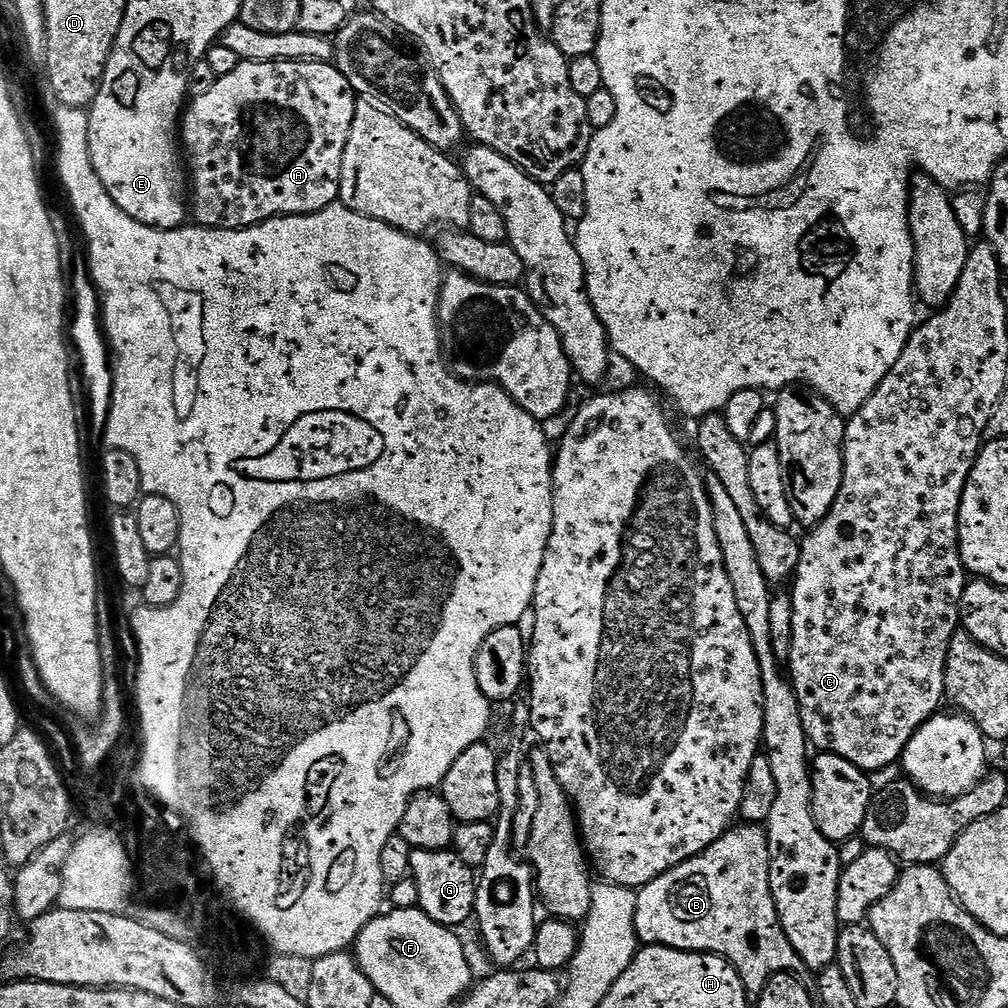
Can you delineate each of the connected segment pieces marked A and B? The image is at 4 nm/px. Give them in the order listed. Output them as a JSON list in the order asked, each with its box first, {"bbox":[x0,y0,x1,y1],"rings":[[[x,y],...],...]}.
[{"bbox":[182,60,356,228],"rings":[[[271,60],[270,62],[243,61],[230,74],[221,76],[206,94],[195,97],[187,105],[182,117],[182,148],[190,165],[190,212],[195,223],[202,228],[249,228],[272,220],[275,216],[301,216],[314,214],[340,198],[342,178],[342,154],[346,154],[346,142],[350,138],[350,126],[354,126],[356,92],[350,86],[346,74],[339,72],[335,63],[322,60]]]},{"bbox":[636,822,802,998],"rings":[[[744,822],[739,826],[741,828],[729,827],[705,852],[666,870],[636,892],[636,938],[644,946],[712,952],[722,956],[738,970],[749,997],[756,998],[770,977],[777,972],[799,973],[802,965],[782,930],[774,906],[770,890],[768,833],[758,824]]]}]

